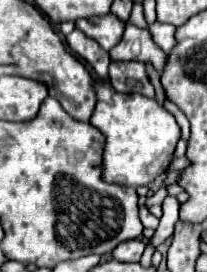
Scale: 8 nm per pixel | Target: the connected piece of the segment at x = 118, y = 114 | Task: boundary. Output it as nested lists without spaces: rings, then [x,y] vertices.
[[[114,94],[108,102],[98,102],[92,114],[92,126],[106,136],[104,180],[120,186],[146,186],[160,176],[174,158],[180,140],[180,126],[174,116],[154,98],[140,94]]]

